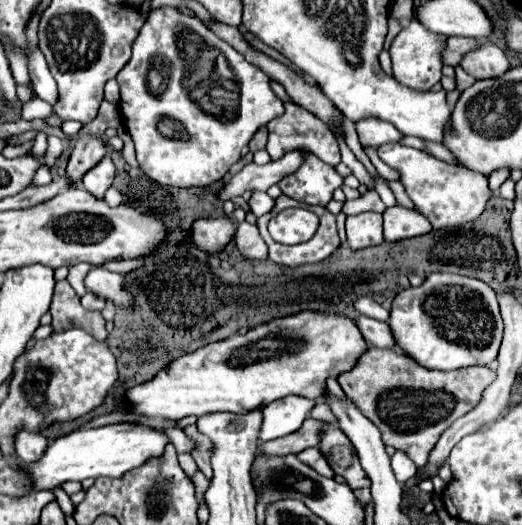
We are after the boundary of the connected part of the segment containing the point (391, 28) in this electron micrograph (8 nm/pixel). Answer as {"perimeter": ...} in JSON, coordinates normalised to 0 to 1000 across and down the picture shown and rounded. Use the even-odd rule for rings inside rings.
{"perimeter":[[[745,32],[745,36],[743,36],[743,65],[738,72],[738,80],[736,80],[736,88],[734,88],[734,91],[738,95],[745,95],[749,82],[753,80],[757,70],[764,65],[764,61],[770,55],[772,55],[772,50],[762,38],[755,36],[751,32]]]}

